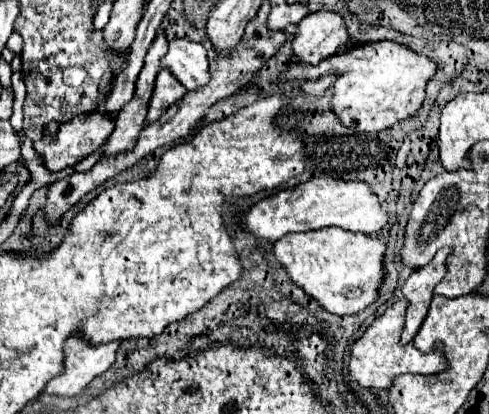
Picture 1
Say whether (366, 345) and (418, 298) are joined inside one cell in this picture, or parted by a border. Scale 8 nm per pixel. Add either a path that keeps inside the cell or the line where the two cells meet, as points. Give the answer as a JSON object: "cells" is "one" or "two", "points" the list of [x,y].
{"cells":"two","points":[[404,299],[408,302],[408,306],[406,307],[406,318],[402,329],[402,334],[400,337],[400,343],[402,343],[402,345],[412,343]]}

